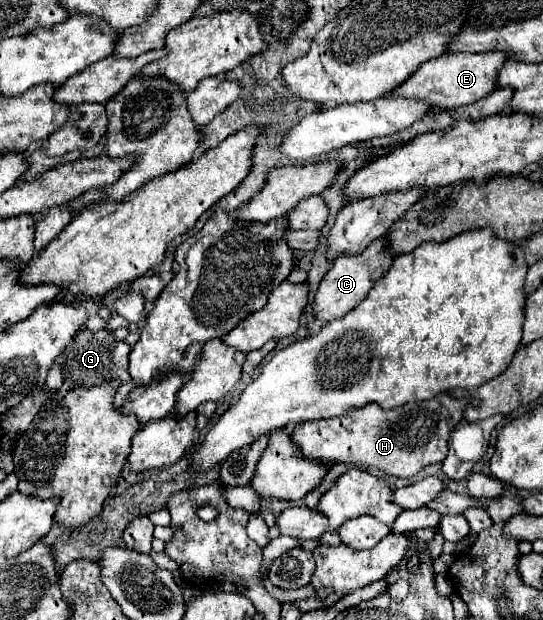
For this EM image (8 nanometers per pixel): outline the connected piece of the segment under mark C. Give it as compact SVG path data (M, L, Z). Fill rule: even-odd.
M385 238L371 242L361 254L343 254L337 256L331 264L331 268L327 270L327 274L323 276L323 280L319 282L317 288L317 296L313 302L313 314L317 320L321 320L323 324L329 324L331 320L341 318L343 314L347 314L349 310L353 310L365 296L367 292L373 288L373 284L383 276L383 270L387 272L391 268L391 256L387 256L385 250Z

